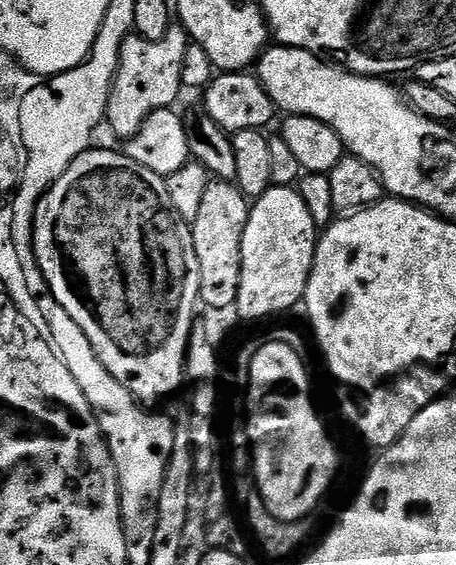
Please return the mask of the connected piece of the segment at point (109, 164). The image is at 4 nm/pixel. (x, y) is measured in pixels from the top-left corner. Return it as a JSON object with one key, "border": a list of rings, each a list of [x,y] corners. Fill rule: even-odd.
{"border":[[[89,148],[79,154],[62,172],[62,176],[42,195],[36,204],[36,214],[32,218],[32,251],[36,253],[36,262],[40,271],[48,282],[50,292],[66,312],[70,312],[70,320],[86,332],[98,360],[126,388],[135,396],[137,402],[160,402],[168,398],[180,385],[186,382],[186,359],[188,357],[188,337],[194,325],[192,317],[196,314],[196,306],[200,302],[200,273],[198,272],[198,252],[194,252],[192,243],[192,227],[182,216],[178,216],[174,204],[170,201],[170,192],[165,175],[150,172],[150,168],[142,168],[138,160],[130,160],[127,153],[116,150],[96,150]]]}

